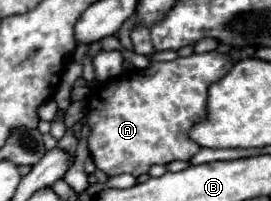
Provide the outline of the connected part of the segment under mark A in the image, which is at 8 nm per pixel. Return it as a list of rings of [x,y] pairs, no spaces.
[[[217,50],[205,54],[191,54],[187,58],[175,58],[171,62],[155,62],[145,70],[129,70],[119,78],[113,78],[105,84],[97,84],[87,98],[87,114],[75,124],[75,136],[81,138],[81,128],[89,126],[87,146],[95,166],[107,176],[115,174],[145,174],[153,164],[169,164],[173,160],[191,160],[201,146],[189,138],[189,130],[205,120],[207,116],[207,90],[213,82],[221,80],[233,62],[229,54],[221,54]]]

